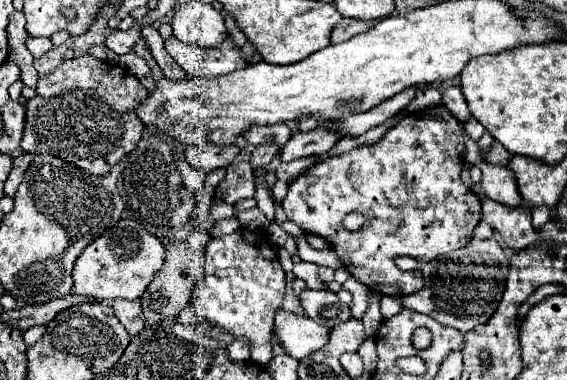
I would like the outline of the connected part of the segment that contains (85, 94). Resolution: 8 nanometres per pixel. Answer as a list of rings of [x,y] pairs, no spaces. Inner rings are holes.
[[[90,55],[60,63],[52,73],[40,75],[36,85],[36,97],[26,103],[26,127],[20,147],[24,153],[48,153],[68,163],[78,165],[86,173],[106,175],[124,155],[128,155],[142,137],[144,125],[136,117],[134,107],[146,97],[144,85],[120,65],[98,61]]]

